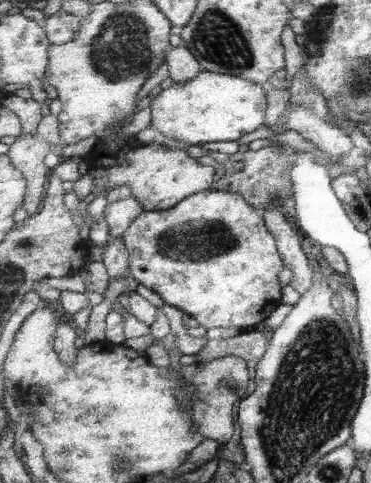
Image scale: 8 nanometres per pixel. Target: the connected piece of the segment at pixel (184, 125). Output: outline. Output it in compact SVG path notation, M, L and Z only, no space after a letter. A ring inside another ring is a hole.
M201 71L197 77L183 83L175 83L166 89L158 90L151 95L152 128L164 136L174 138L182 144L203 144L204 142L233 142L239 140L247 132L255 132L259 126L266 125L268 87L249 78L241 78L235 74L219 74Z

